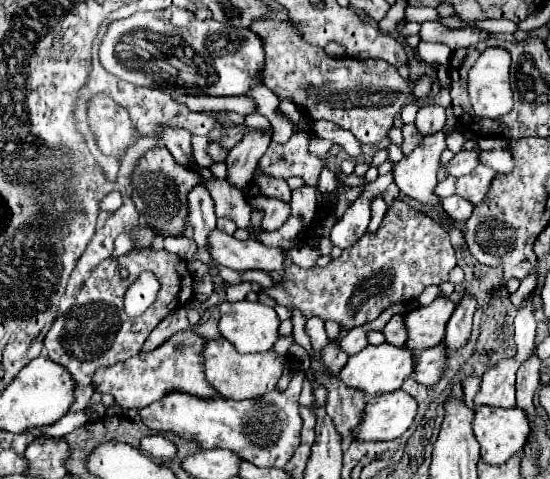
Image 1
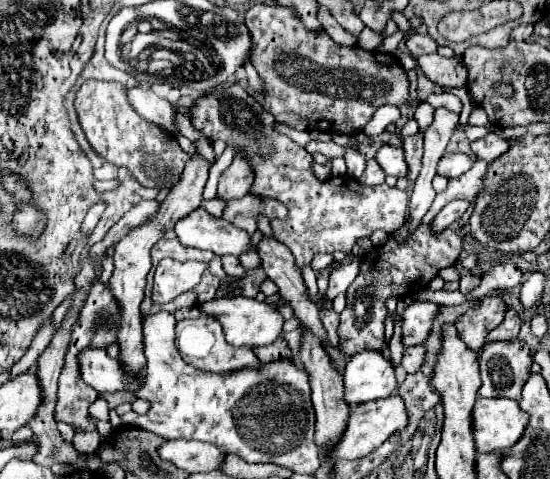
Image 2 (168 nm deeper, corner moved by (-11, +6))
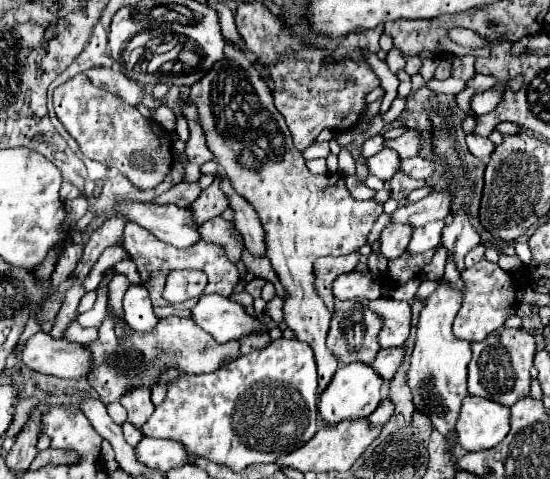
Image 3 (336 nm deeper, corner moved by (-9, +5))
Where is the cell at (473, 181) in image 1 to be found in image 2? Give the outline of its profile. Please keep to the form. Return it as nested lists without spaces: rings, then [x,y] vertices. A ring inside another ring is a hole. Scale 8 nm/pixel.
[[[477,160],[471,170],[467,170],[465,174],[461,174],[459,178],[451,178],[449,180],[449,186],[439,192],[429,208],[429,212],[423,216],[423,224],[431,224],[435,214],[445,206],[449,204],[451,200],[475,200],[475,196],[483,190],[483,176],[487,172],[487,162],[483,160]]]

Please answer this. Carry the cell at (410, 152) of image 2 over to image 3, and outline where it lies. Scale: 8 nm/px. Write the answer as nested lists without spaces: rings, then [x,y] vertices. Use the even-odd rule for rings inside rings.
[[[401,171],[391,179],[391,195],[399,201],[399,199],[403,199],[403,197],[407,197],[413,189],[419,189],[419,187],[423,187],[425,183],[421,183],[421,181],[417,181],[417,179],[411,179],[409,175],[403,175]]]

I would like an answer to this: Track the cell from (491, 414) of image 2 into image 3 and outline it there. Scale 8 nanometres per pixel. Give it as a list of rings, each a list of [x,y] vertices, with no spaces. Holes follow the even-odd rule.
[[[469,395],[457,421],[457,443],[465,451],[491,449],[505,439],[511,427],[509,407]]]

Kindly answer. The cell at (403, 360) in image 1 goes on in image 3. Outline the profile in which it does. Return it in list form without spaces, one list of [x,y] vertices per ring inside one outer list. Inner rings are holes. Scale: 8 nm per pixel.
[[[349,363],[341,365],[333,375],[329,387],[319,397],[319,417],[329,425],[339,423],[343,419],[359,419],[369,417],[377,405],[381,403],[381,383],[383,379],[375,373],[375,369],[367,363]]]

